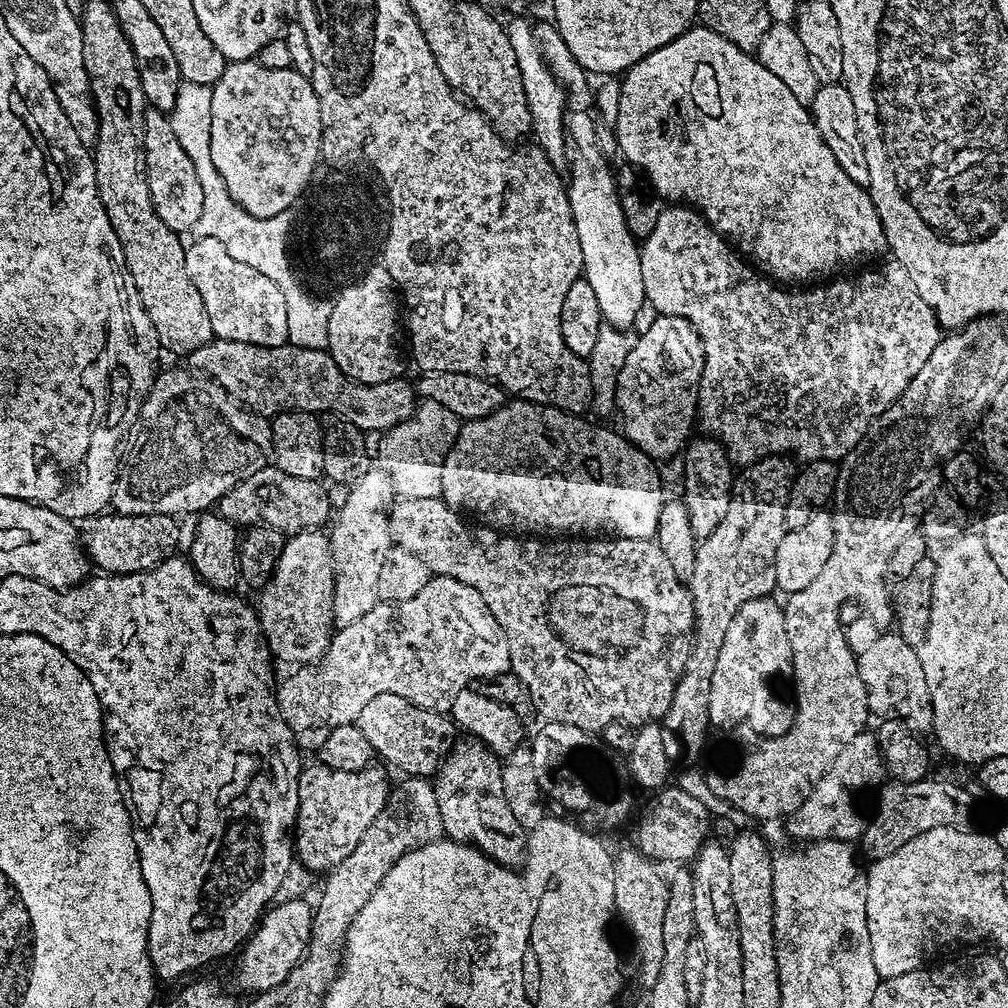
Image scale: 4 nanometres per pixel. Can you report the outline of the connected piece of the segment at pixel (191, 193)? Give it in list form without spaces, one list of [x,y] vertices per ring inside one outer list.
[[[155,110],[144,113],[144,161],[150,198],[158,218],[178,234],[191,233],[202,216],[202,184],[198,182],[198,174],[194,174],[194,162],[190,162],[186,150],[179,145],[172,121],[165,113]]]

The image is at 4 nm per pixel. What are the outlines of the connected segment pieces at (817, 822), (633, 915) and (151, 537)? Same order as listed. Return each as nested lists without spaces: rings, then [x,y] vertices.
[[[865,730],[850,738],[841,753],[826,770],[826,774],[815,784],[814,790],[798,810],[791,813],[785,821],[789,834],[800,842],[813,840],[857,841],[866,825],[866,794],[877,789],[885,779],[886,769],[880,756],[876,735]]]
[[[635,847],[616,852],[613,857],[614,896],[616,912],[624,920],[627,928],[635,935],[634,946],[640,951],[638,980],[644,990],[650,990],[658,980],[662,970],[664,953],[663,921],[669,902],[669,881],[658,872],[659,868],[647,856],[641,855]]]
[[[166,514],[108,515],[91,517],[80,534],[81,549],[89,561],[99,567],[97,569],[101,573],[120,575],[145,572],[147,569],[156,568],[161,561],[177,551],[176,546],[180,540],[177,517]]]

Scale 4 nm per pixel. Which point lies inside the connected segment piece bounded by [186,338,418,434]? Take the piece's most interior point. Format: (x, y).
(265, 380)

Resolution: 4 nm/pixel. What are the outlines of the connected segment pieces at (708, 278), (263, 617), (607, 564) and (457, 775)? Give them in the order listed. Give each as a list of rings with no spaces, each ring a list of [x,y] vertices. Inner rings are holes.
[[[687,206],[661,207],[654,230],[650,230],[650,234],[643,237],[639,249],[644,298],[650,308],[653,308],[653,313],[684,318],[694,326],[694,330],[698,330],[700,341],[704,344],[704,369],[696,403],[698,424],[705,428],[705,433],[718,438],[731,463],[736,466],[747,466],[766,456],[788,454],[784,452],[793,452],[800,462],[839,461],[859,442],[860,437],[867,434],[869,424],[877,416],[881,416],[895,400],[900,399],[918,370],[926,366],[926,358],[934,354],[934,346],[938,346],[942,338],[942,329],[936,321],[935,311],[926,302],[922,302],[922,298],[908,281],[907,272],[896,266],[884,268],[881,272],[860,272],[849,280],[833,279],[831,282],[824,282],[821,288],[808,286],[805,287],[808,288],[805,292],[783,292],[780,289],[783,287],[777,286],[767,275],[761,274],[751,263],[746,262],[745,257],[719,232],[712,229],[695,208]]]
[[[308,529],[306,531],[293,533],[284,544],[284,548],[280,551],[278,562],[275,564],[275,570],[272,571],[271,577],[262,587],[259,602],[256,602],[257,616],[259,618],[260,630],[264,636],[265,645],[269,653],[275,658],[279,658],[284,662],[294,662],[293,664],[317,663],[328,649],[331,640],[331,634],[334,630],[334,621],[332,619],[333,612],[333,566],[332,555],[329,550],[329,542],[327,535],[319,529]]]
[[[408,498],[397,499],[389,513],[390,534],[392,543],[397,548],[416,554],[432,571],[433,576],[458,578],[458,582],[466,582],[478,594],[482,594],[482,602],[490,606],[490,614],[498,618],[498,626],[506,634],[506,646],[510,646],[510,672],[525,683],[537,713],[545,721],[554,724],[569,724],[582,730],[596,734],[610,724],[626,724],[639,726],[649,721],[659,721],[670,710],[670,698],[674,696],[674,686],[686,666],[686,658],[692,649],[692,627],[696,625],[692,596],[688,592],[685,581],[674,574],[670,561],[660,549],[655,539],[631,540],[630,538],[521,538],[516,534],[505,534],[495,528],[481,526],[469,522],[456,509],[445,504],[443,499]]]
[[[464,736],[457,739],[444,757],[433,777],[433,788],[444,833],[449,839],[473,845],[502,865],[518,866],[526,855],[528,830],[511,811],[502,784],[502,768],[496,753],[476,737]]]

